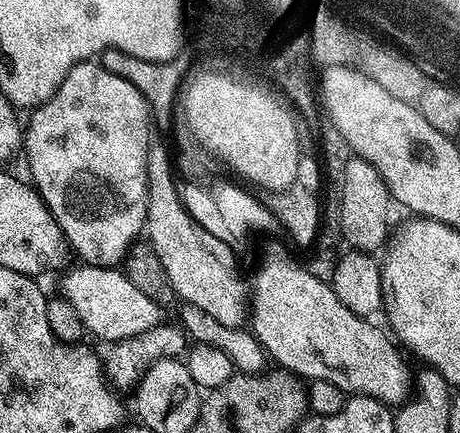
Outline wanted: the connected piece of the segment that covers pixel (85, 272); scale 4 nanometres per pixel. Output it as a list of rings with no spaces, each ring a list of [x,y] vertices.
[[[80,263],[63,280],[61,296],[73,304],[73,309],[83,319],[83,327],[96,336],[99,342],[133,338],[145,334],[164,323],[164,305],[153,302],[141,294],[133,282],[129,282],[126,271],[114,268],[98,268],[96,264]]]

